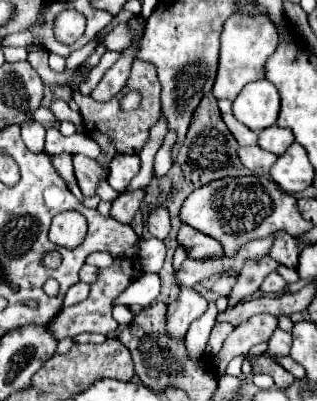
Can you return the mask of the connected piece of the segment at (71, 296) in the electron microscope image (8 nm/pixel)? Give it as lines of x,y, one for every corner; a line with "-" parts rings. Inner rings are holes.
77,282
77,284
69,286
69,290
65,294
65,300
63,300
63,308
73,306
73,304
85,300
87,294
89,294
89,284
85,284
85,282

